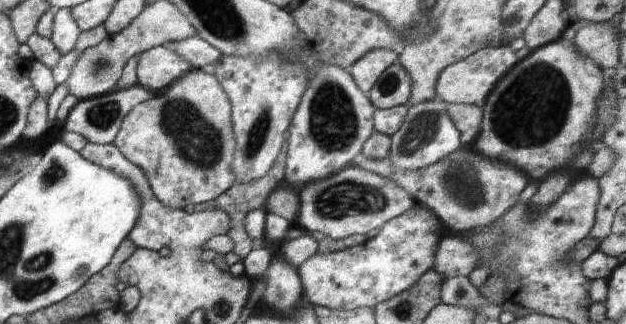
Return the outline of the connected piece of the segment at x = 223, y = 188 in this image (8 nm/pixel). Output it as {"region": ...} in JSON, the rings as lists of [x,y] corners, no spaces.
{"region":[[[192,69],[149,100],[136,105],[125,116],[113,145],[119,148],[128,162],[143,170],[151,192],[161,205],[173,210],[191,210],[199,204],[215,200],[237,183],[231,170],[237,148],[231,112],[231,102],[214,74],[208,69]]]}

